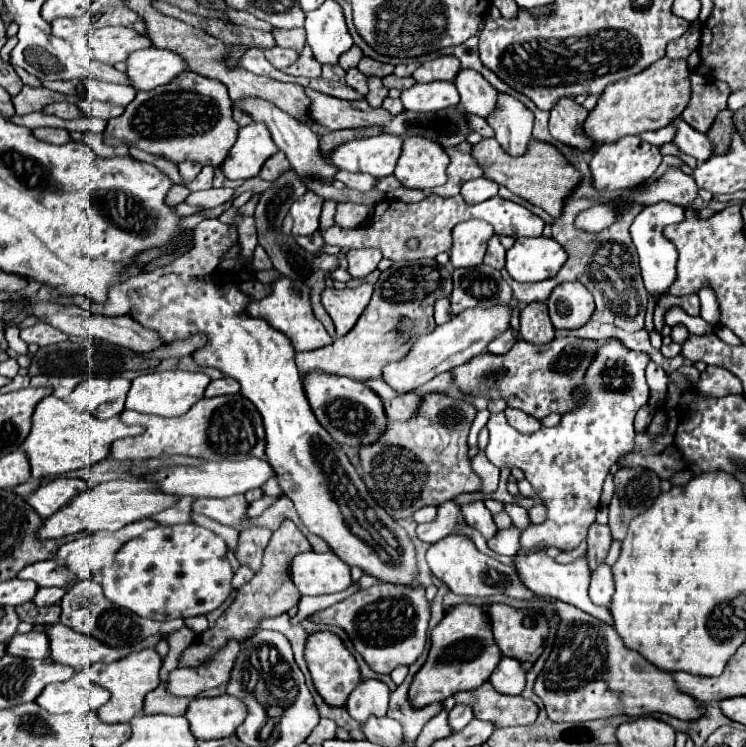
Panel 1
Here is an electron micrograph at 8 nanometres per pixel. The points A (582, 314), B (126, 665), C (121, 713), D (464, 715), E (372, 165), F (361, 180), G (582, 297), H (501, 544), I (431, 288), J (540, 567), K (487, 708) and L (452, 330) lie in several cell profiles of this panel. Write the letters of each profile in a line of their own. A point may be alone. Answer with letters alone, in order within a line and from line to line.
A G
B C
D
E
F
H
I
J
K
L

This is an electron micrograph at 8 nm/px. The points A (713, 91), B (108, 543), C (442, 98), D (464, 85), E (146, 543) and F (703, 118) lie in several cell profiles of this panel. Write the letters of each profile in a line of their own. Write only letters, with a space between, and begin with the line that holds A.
A F
B
C
D
E

